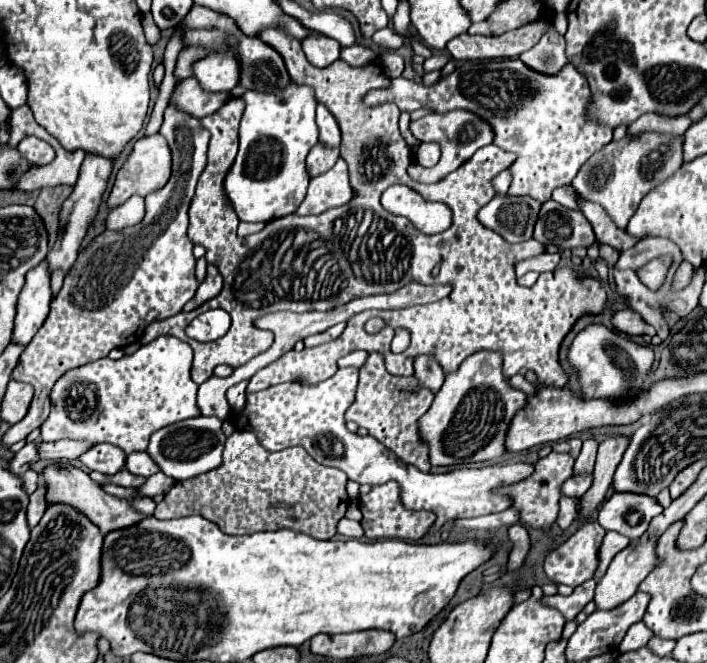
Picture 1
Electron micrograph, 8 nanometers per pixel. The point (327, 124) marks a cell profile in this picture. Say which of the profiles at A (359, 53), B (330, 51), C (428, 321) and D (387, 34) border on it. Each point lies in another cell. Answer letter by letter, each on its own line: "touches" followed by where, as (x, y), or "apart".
A: apart
B: apart
C: touches (335, 119)
D: apart

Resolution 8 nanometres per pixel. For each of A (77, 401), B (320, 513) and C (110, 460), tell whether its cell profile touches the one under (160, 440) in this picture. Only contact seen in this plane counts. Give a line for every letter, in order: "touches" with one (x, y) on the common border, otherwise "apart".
A: touches (165, 426)
B: touches (211, 469)
C: apart

